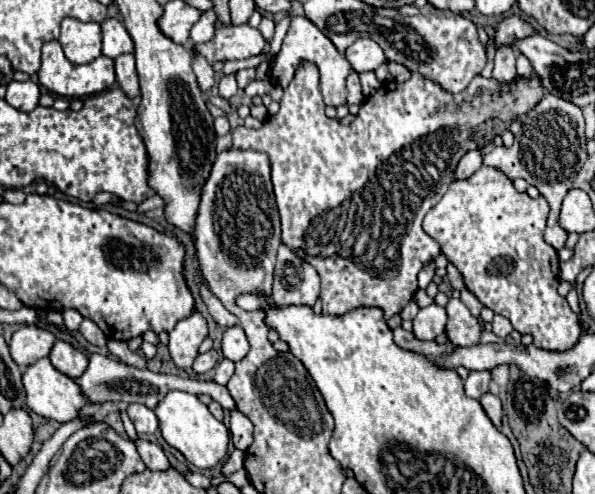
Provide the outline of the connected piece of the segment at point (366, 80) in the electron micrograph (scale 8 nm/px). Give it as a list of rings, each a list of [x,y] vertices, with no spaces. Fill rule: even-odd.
[[[373,71],[359,73],[362,92],[365,97],[370,97],[377,92],[382,84],[377,80]]]

